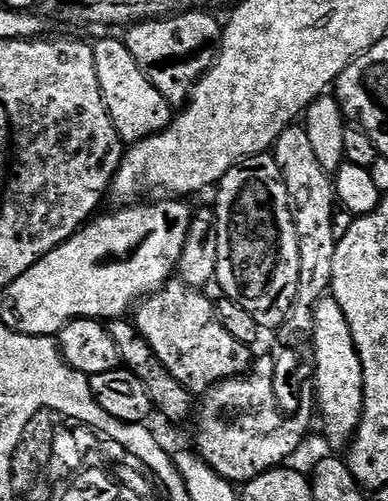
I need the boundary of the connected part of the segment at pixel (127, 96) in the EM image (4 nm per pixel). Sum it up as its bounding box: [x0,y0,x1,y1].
[94,38,173,144]

